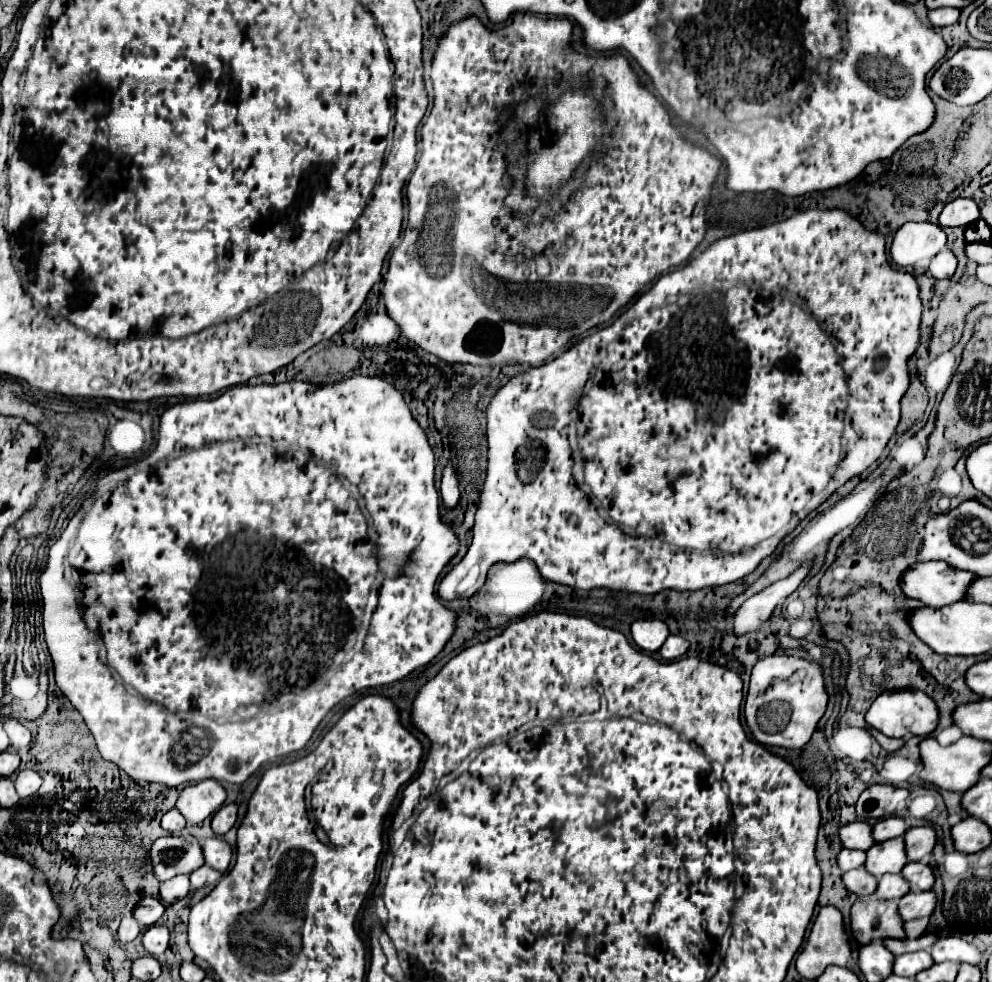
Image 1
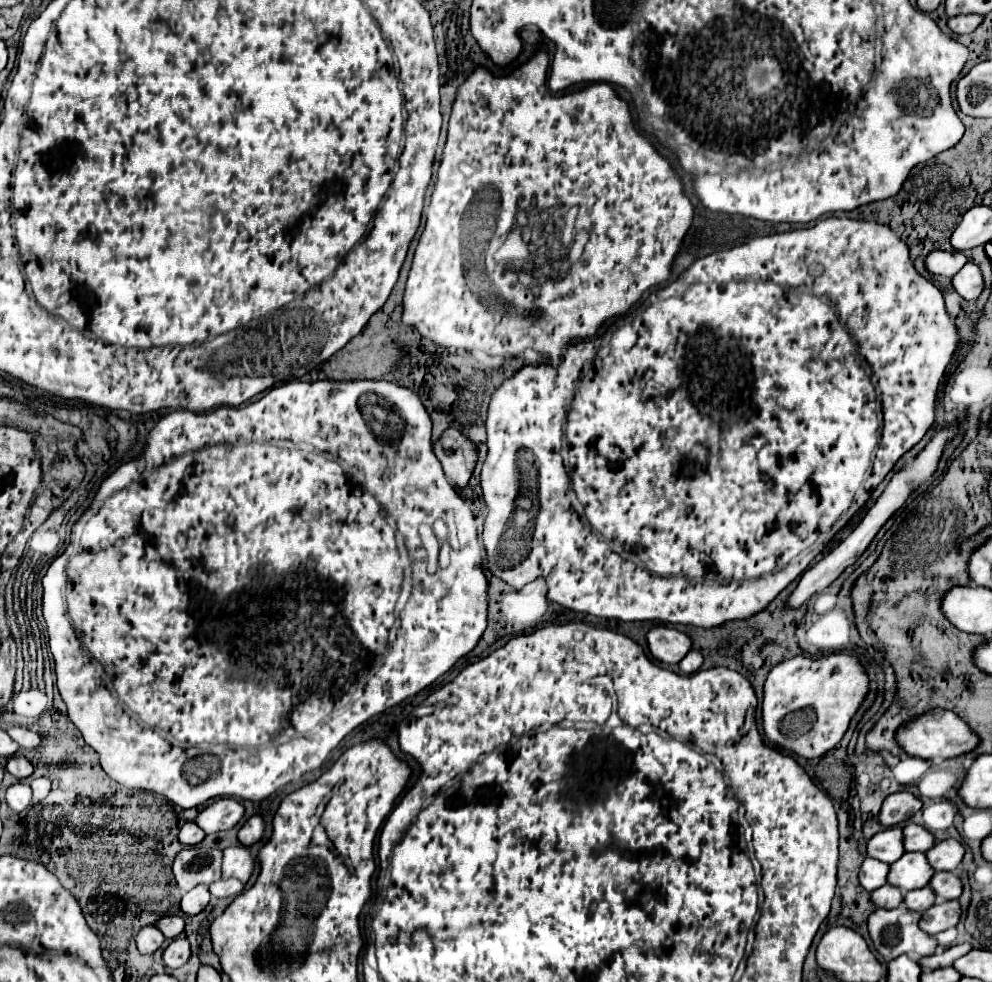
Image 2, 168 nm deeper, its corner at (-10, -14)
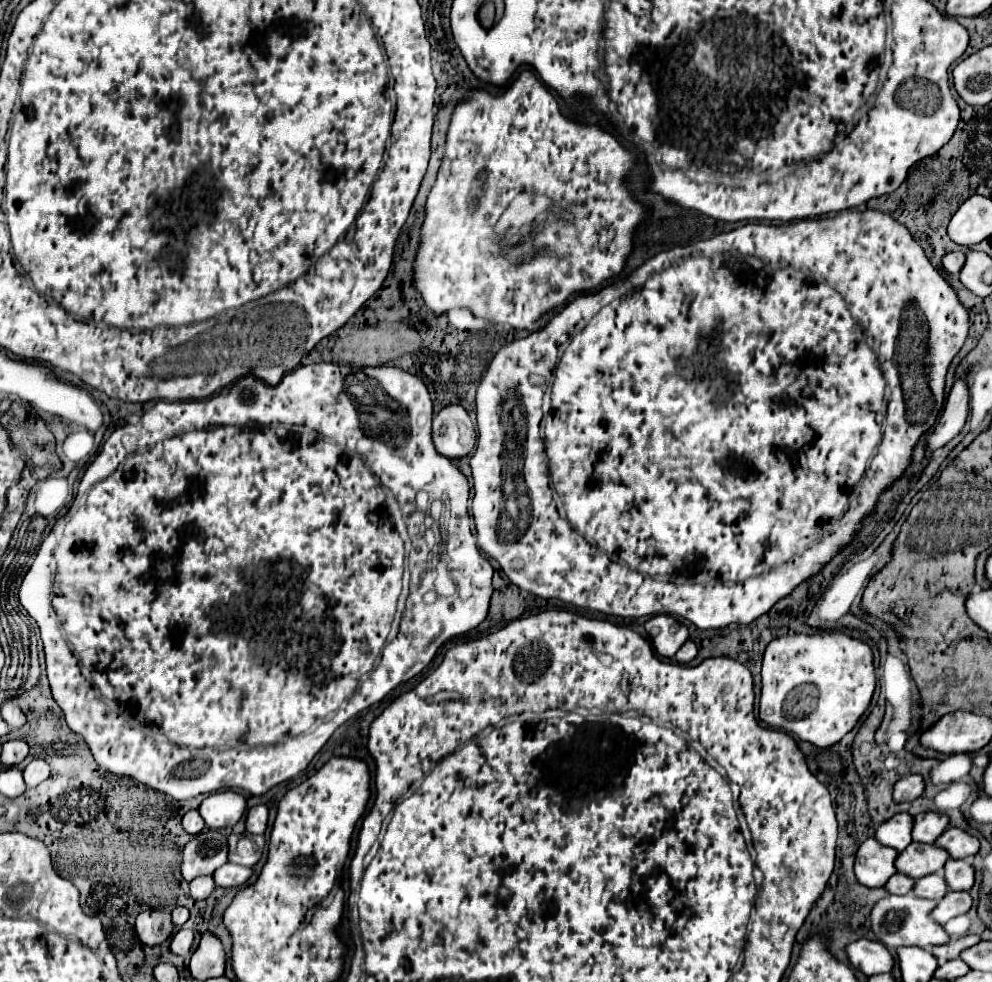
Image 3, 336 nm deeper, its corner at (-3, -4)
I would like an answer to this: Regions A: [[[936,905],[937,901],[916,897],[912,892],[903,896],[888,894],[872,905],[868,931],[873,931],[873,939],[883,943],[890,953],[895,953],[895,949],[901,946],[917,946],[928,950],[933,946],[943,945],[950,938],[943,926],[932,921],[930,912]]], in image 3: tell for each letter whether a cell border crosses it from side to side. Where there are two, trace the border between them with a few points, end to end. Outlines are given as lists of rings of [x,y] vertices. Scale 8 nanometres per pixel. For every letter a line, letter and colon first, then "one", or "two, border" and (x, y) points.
A: one

